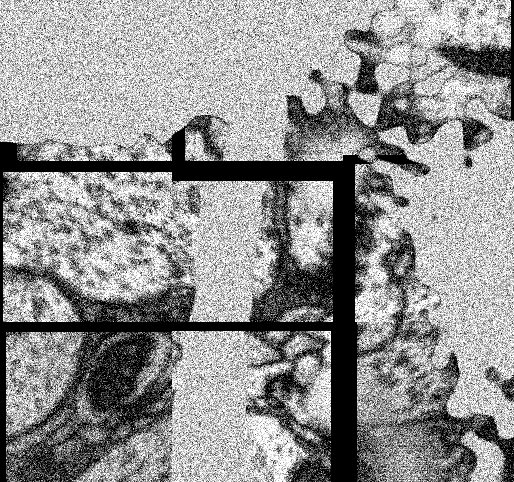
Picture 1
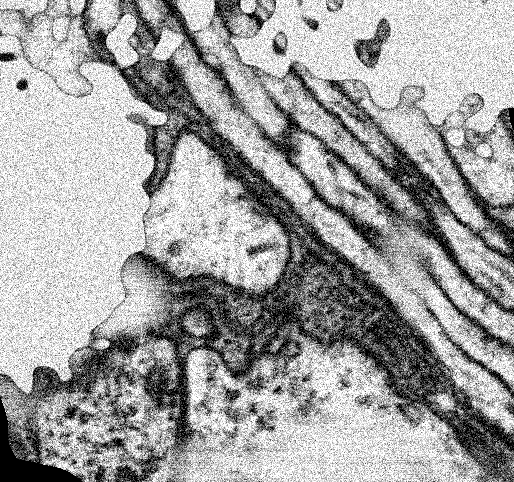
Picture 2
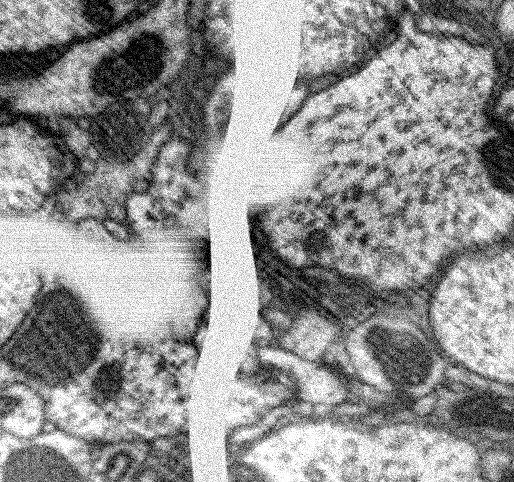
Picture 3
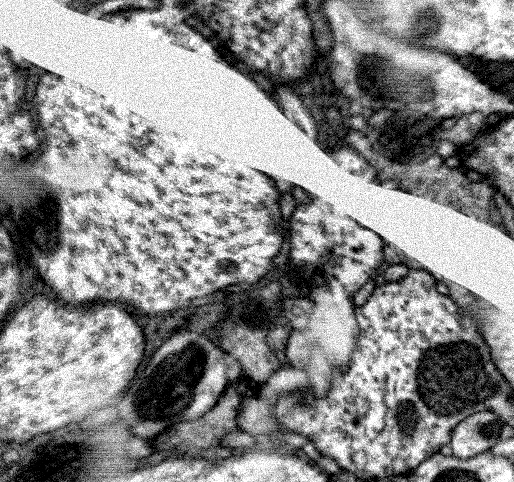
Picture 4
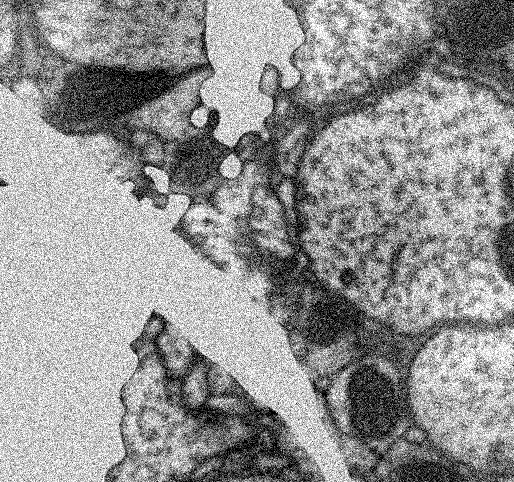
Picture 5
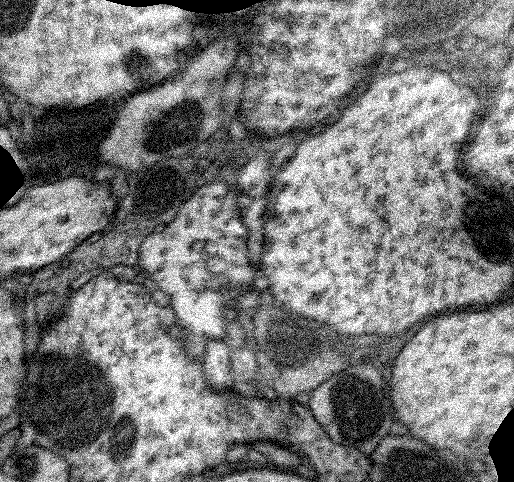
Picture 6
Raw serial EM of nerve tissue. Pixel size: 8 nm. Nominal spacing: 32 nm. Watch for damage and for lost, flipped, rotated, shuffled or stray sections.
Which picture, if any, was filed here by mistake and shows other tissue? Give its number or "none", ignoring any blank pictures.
2

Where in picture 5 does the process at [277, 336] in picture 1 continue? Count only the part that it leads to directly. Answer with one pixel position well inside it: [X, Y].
[298, 348]

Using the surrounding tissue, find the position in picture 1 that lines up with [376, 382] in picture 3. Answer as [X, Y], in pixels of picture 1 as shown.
[145, 385]

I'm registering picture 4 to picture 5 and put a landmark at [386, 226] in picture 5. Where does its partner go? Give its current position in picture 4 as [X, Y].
[177, 220]

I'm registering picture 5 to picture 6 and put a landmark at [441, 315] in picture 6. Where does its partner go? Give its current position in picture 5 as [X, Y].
[453, 324]

